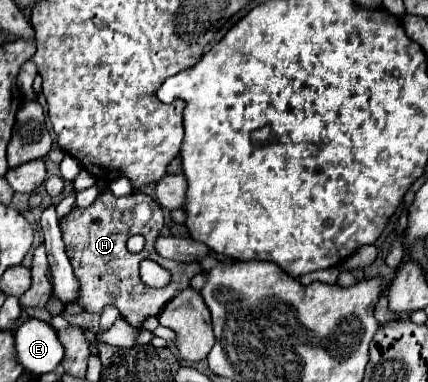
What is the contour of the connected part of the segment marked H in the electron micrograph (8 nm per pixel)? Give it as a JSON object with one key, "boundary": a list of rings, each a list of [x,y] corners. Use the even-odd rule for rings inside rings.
{"boundary":[[[102,191],[90,207],[74,209],[68,215],[64,215],[60,219],[60,229],[64,235],[68,259],[74,267],[74,275],[80,285],[78,297],[74,303],[80,305],[86,313],[102,313],[106,307],[116,307],[120,311],[120,315],[134,327],[140,327],[144,323],[144,319],[148,319],[148,317],[160,315],[164,305],[180,289],[186,289],[190,285],[190,279],[202,271],[200,263],[178,263],[178,261],[170,261],[170,259],[156,255],[154,243],[160,237],[162,227],[164,227],[164,217],[162,217],[160,205],[144,193],[136,193],[130,197],[116,197],[116,195],[112,195],[112,191]],[[138,203],[146,203],[154,215],[144,227],[124,223],[124,213],[128,209],[134,209]],[[132,235],[142,235],[146,239],[146,245],[140,253],[130,253],[126,249],[126,241]],[[142,259],[158,261],[162,267],[170,269],[172,283],[164,289],[146,287],[138,275],[138,265]]]}

